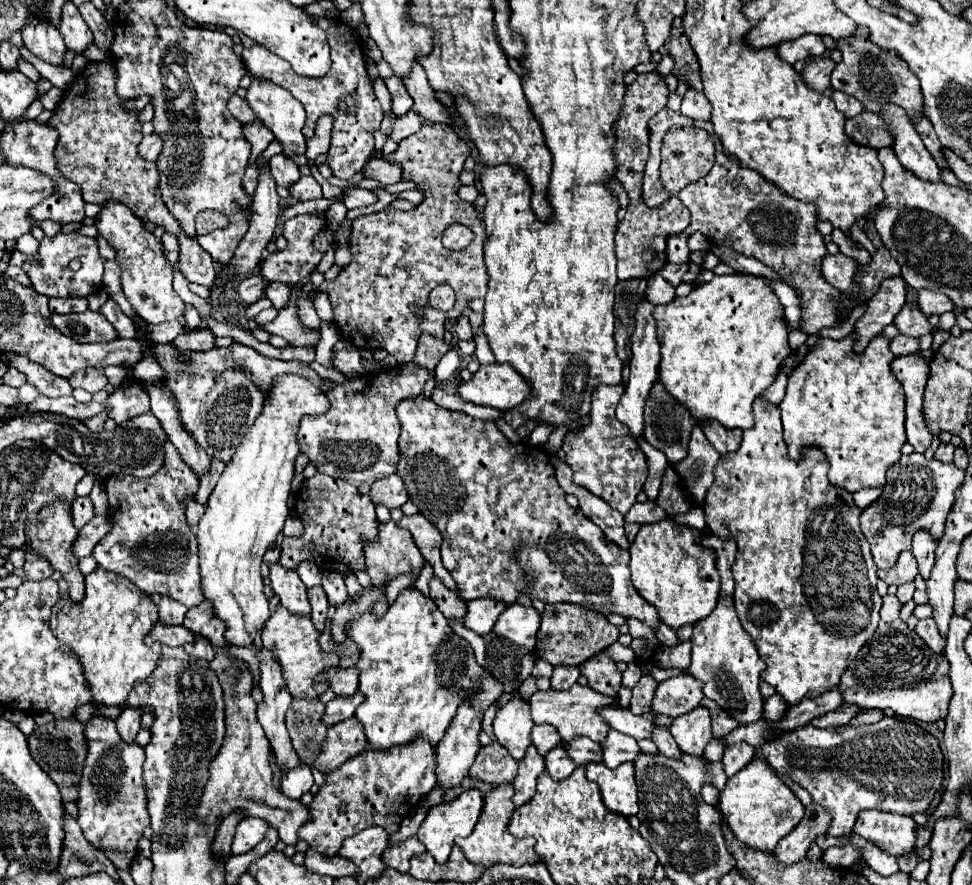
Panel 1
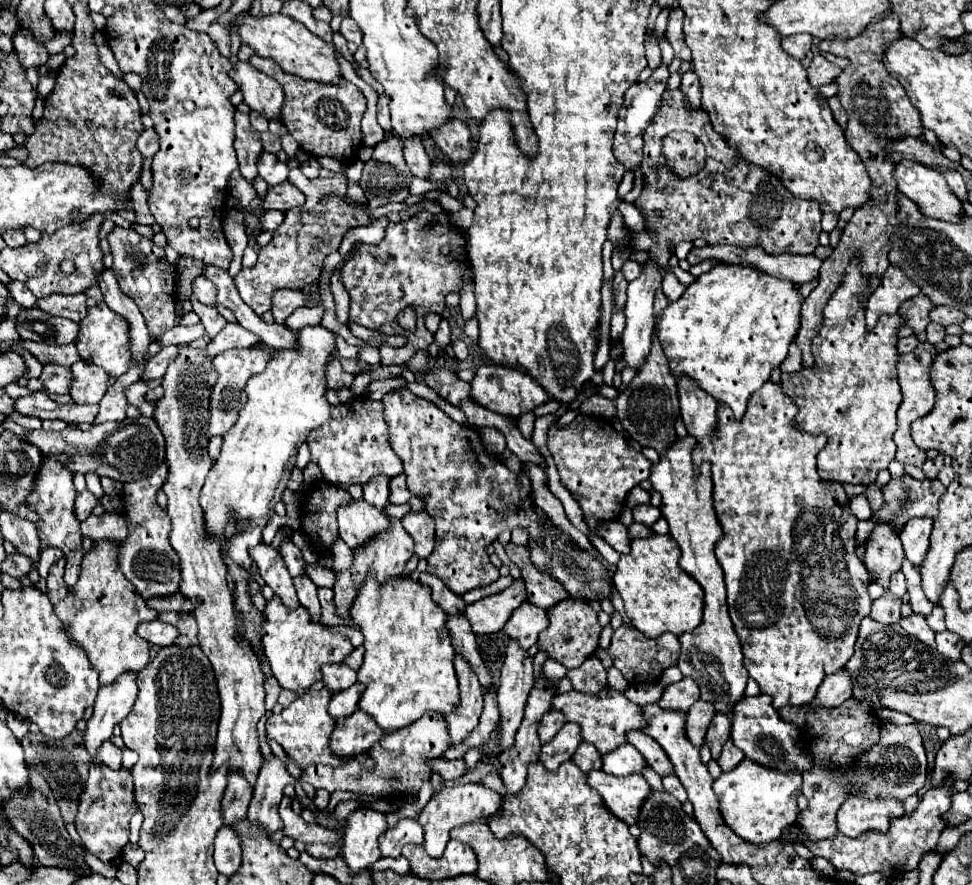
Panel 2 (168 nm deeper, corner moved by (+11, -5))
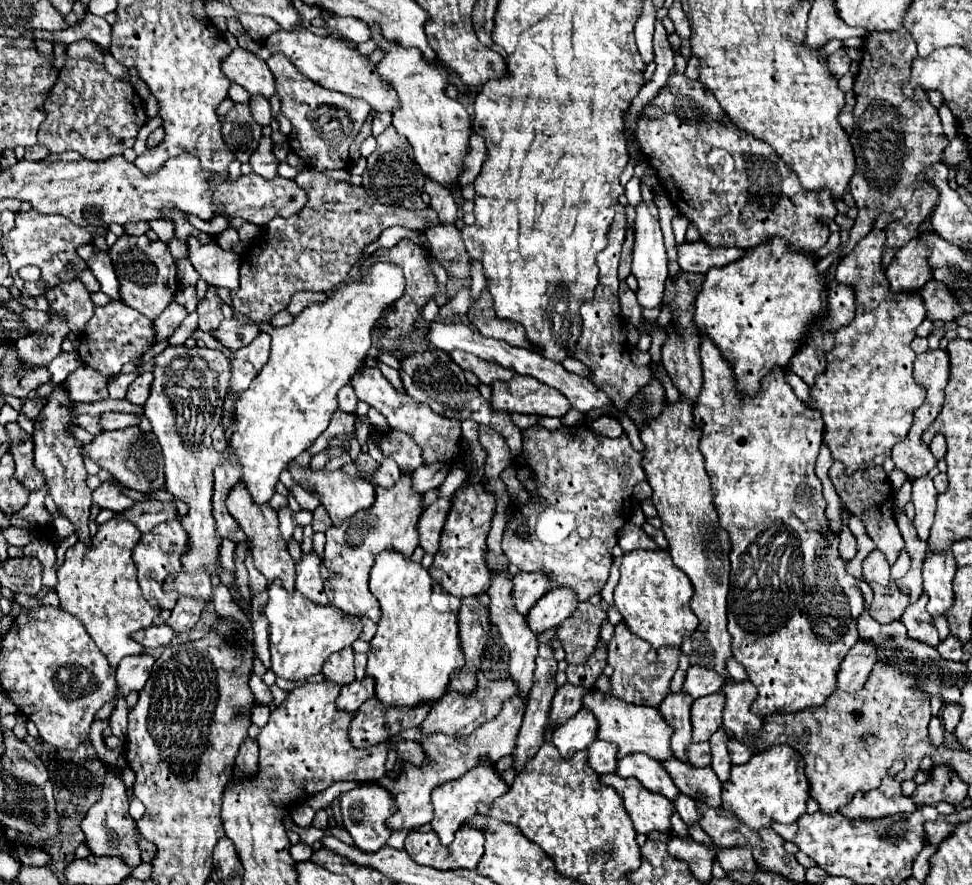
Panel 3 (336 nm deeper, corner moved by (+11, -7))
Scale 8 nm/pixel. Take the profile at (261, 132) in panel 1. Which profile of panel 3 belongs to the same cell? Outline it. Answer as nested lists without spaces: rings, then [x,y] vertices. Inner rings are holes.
[[[251,97],[251,113],[253,113],[253,119],[265,127],[271,123],[271,109],[269,109],[269,101],[265,101],[265,97]]]

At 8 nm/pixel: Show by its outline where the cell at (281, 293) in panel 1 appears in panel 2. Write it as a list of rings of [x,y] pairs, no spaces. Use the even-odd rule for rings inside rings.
[[[283,289],[273,295],[273,309],[271,313],[275,315],[277,323],[285,323],[285,319],[299,307],[309,305],[309,295],[307,291],[297,291],[297,289]]]

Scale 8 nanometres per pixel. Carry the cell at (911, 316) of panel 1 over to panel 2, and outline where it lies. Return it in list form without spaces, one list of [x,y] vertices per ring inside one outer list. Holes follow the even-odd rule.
[[[917,295],[913,299],[907,299],[901,309],[899,309],[899,315],[907,319],[907,325],[915,331],[915,333],[921,333],[925,331],[925,327],[931,323],[929,319],[929,311],[933,309],[935,305],[931,303],[931,299],[925,299],[925,295]]]

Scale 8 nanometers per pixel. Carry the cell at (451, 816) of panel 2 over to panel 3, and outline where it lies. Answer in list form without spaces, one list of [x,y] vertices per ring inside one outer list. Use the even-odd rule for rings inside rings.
[[[489,763],[487,765],[477,765],[473,767],[469,773],[465,773],[463,777],[455,779],[455,781],[447,781],[439,787],[433,789],[431,793],[431,803],[433,803],[433,809],[435,809],[435,817],[431,821],[431,827],[433,831],[437,833],[439,837],[439,843],[443,847],[447,847],[451,841],[453,841],[453,835],[455,831],[461,827],[461,823],[467,819],[467,817],[473,817],[475,815],[475,807],[477,803],[485,803],[485,805],[491,805],[497,797],[505,795],[507,793],[507,785],[503,783],[503,779],[497,775],[495,767],[491,767]]]

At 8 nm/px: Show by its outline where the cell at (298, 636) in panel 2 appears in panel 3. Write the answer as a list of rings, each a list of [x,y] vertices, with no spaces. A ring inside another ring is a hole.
[[[269,585],[269,603],[265,605],[263,615],[269,621],[271,671],[287,681],[305,681],[307,677],[321,673],[323,663],[333,653],[351,647],[363,629],[361,621],[345,621],[337,607],[321,607],[301,597],[297,591],[289,597],[281,585]]]

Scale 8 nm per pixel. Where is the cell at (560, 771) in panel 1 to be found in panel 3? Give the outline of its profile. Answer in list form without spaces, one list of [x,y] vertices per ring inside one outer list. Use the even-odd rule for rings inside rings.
[[[581,709],[565,725],[559,725],[557,729],[553,729],[551,743],[559,749],[563,759],[569,759],[577,751],[587,749],[591,741],[595,741],[593,729],[597,729],[597,725],[593,725],[593,717],[589,717],[589,713]]]

